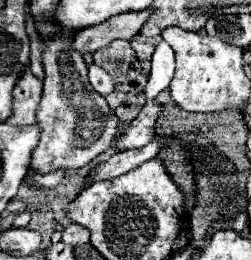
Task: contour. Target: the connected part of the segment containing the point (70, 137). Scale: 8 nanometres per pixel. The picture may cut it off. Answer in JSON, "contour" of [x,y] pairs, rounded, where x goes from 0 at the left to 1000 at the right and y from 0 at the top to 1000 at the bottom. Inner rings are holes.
{"contour":[[[239,112],[215,150],[183,158],[175,227],[175,358],[151,404],[143,481],[159,488],[159,542],[143,581],[127,581],[120,650],[199,665],[223,650],[319,650],[414,588],[454,527],[470,519],[470,450],[422,404],[414,373],[390,365],[343,296],[343,242],[311,196],[287,188],[295,119]]]}

